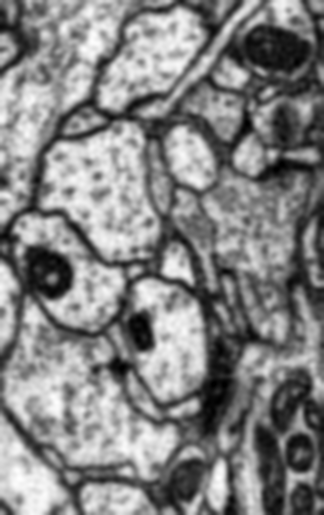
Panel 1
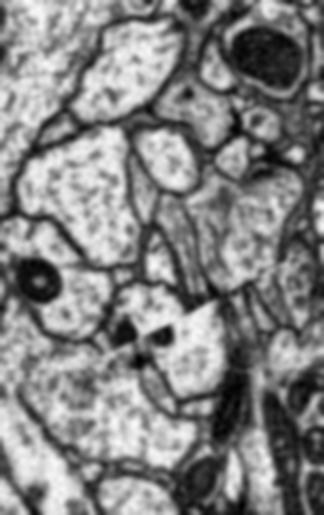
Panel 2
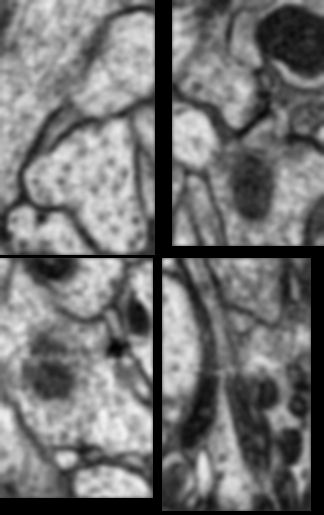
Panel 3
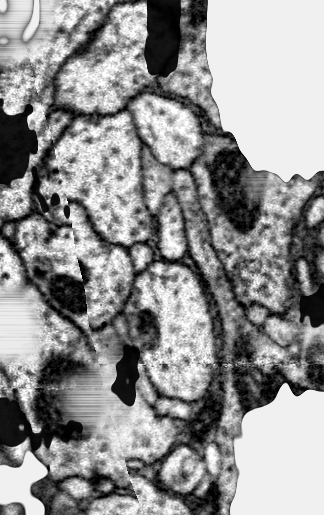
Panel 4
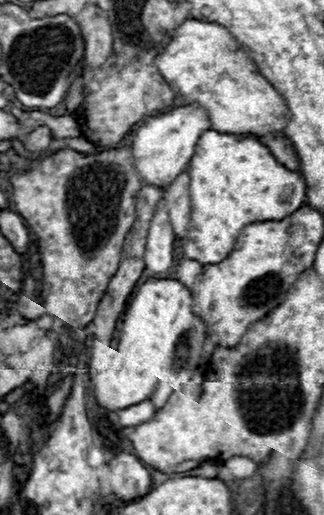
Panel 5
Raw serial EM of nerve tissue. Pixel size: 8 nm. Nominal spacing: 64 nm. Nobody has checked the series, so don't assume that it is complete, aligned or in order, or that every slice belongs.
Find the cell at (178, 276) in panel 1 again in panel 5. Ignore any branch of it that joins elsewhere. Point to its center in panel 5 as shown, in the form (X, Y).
(158, 256)

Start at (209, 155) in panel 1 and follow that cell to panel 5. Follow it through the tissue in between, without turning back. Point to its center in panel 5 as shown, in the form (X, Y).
(163, 147)

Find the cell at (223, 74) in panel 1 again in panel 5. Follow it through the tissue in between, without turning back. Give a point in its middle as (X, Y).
(92, 22)

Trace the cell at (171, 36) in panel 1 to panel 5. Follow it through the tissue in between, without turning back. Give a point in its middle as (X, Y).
(202, 60)

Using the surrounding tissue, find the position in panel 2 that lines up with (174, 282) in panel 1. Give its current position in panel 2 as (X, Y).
(158, 288)

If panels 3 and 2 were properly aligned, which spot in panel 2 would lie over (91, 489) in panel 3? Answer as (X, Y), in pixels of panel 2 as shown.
(116, 501)

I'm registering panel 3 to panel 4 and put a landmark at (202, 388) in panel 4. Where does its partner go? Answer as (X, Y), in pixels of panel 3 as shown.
(192, 395)

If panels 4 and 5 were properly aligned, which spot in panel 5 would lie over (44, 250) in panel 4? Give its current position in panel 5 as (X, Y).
(294, 244)

